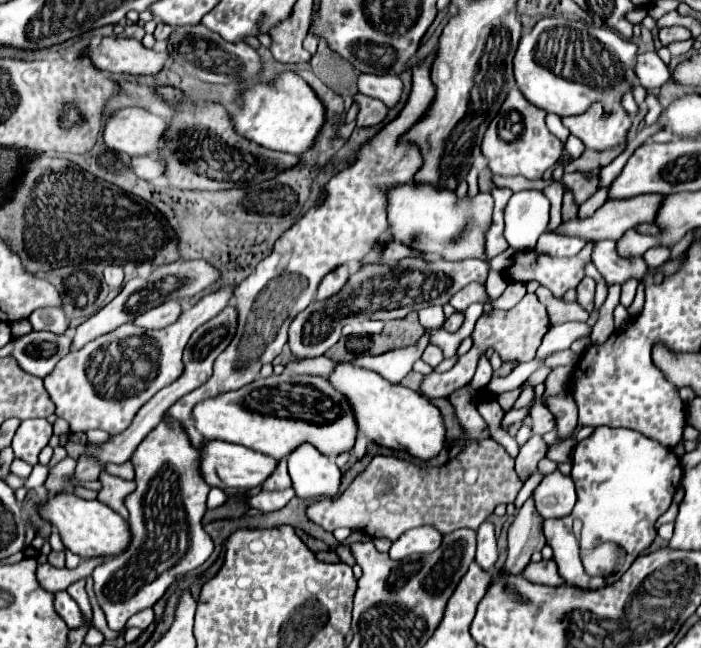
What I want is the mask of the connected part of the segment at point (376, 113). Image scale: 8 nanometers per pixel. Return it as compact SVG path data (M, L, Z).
M358 93L354 97L354 101L360 105L360 113L356 119L358 127L380 125L384 121L384 117L388 117L388 107L382 101L376 101L372 97L364 97L362 93Z

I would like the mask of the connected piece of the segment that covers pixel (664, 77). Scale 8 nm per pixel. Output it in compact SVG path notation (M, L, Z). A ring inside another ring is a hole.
M656 51L642 53L636 57L636 75L642 87L656 89L670 79L670 67L658 57Z

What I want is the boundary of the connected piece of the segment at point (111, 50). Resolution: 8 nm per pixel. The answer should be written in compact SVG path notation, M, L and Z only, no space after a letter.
M104 37L100 47L86 49L92 63L114 75L156 75L170 63L166 51L158 53L136 39Z

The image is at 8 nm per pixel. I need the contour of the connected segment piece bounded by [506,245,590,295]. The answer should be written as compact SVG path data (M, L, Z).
M588 245L580 251L578 257L558 259L540 255L536 251L520 251L516 261L506 269L506 277L520 283L540 281L554 295L564 295L570 287L576 287L584 277L584 263L590 261Z

